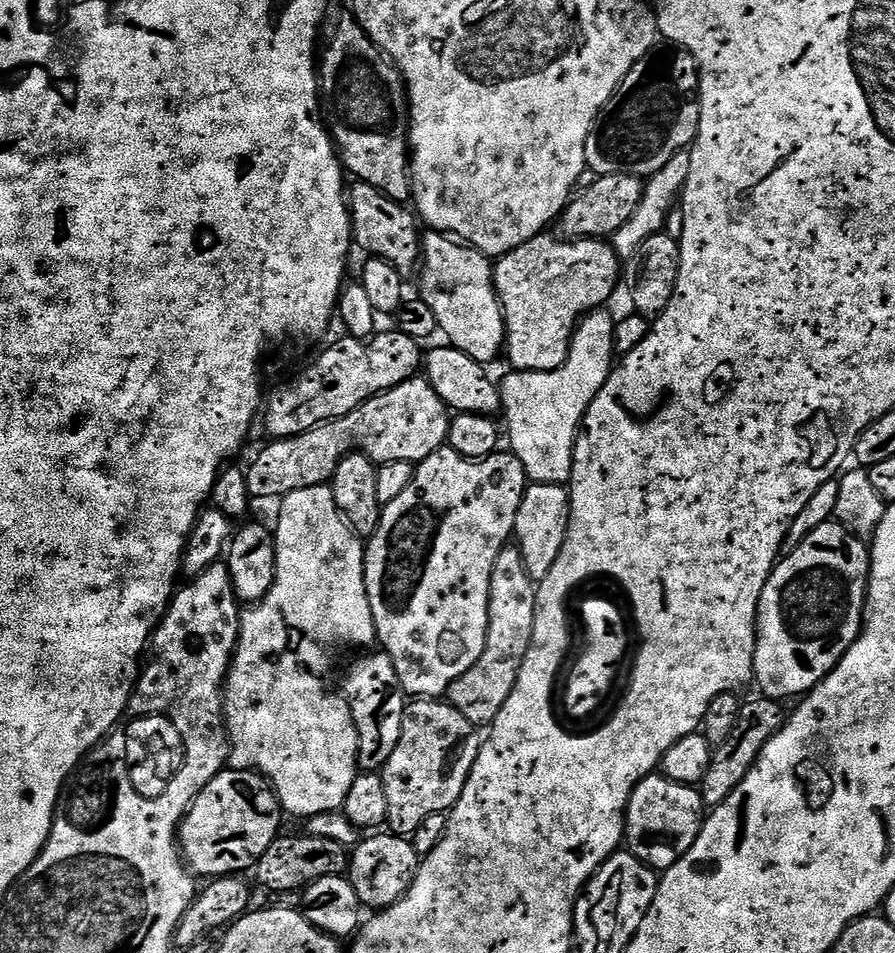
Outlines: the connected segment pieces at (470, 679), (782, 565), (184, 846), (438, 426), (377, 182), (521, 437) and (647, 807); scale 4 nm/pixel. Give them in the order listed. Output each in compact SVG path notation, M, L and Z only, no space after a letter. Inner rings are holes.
M515 546L502 549L490 574L488 633L482 658L478 658L478 662L474 662L462 678L454 681L446 693L447 703L452 704L454 710L458 710L458 714L462 714L462 718L471 724L491 726L494 718L498 718L498 710L506 706L506 698L510 698L514 682L518 682L518 674L534 634L536 590L537 585L526 570L526 562L522 562L520 549Z
M829 522L818 526L818 530L814 530L814 534L810 534L802 542L802 546L795 548L793 552L787 553L773 568L770 578L766 582L766 586L762 590L762 598L758 606L758 614L756 615L756 653L754 654L754 684L761 688L765 697L787 701L787 696L803 697L805 694L817 688L822 681L829 676L834 670L834 666L838 666L838 662L846 654L846 650L850 650L850 646L860 636L860 627L864 624L864 603L868 597L868 571L872 565L870 559L870 548L865 541L858 539L854 534L847 532L844 527L835 522Z
M229 767L218 773L214 782L210 782L210 786L206 786L206 790L202 790L202 794L198 794L195 802L188 808L178 833L180 851L185 864L197 877L219 878L244 874L247 873L247 868L248 871L255 869L262 854L266 854L269 846L281 835L280 823L283 820L286 820L286 813L280 807L280 800L265 777L255 770Z
M427 379L407 380L402 382L402 386L394 386L370 398L362 406L358 406L358 410L346 414L346 418L316 424L314 430L306 430L306 434L298 434L294 438L268 442L268 445L257 454L256 461L250 466L247 465L248 495L252 498L256 496L283 498L289 496L294 490L306 490L310 486L319 484L327 485L331 481L334 470L338 470L338 462L342 462L342 458L350 452L360 452L363 456L370 457L372 463L377 466L386 462L425 460L430 454L445 447L449 423L450 409L442 402L442 398L438 398L438 394L432 389Z
M351 15L344 16L332 28L332 33L328 36L328 45L323 45L322 55L318 60L318 79L320 82L320 95L322 97L323 107L327 112L327 126L332 133L333 140L336 141L336 147L340 153L341 161L349 173L356 175L355 179L362 184L369 184L382 194L401 202L407 201L412 195L412 174L410 171L410 109L408 107L408 86L404 83L404 75L400 73L399 68L393 64L392 59L384 54L379 46L368 37L362 30L362 26Z
M608 310L590 312L576 327L570 354L561 368L549 372L512 370L504 384L502 380L499 390L502 416L508 419L506 444L518 462L522 462L531 483L567 485L571 481L576 438L590 402L594 402L612 373L615 347L614 316Z
M662 774L647 776L640 780L638 786L630 794L628 809L624 811L624 838L627 851L653 870L663 870L674 866L694 846L700 833L700 827L706 819L706 805L700 797L699 787L691 784L679 784Z

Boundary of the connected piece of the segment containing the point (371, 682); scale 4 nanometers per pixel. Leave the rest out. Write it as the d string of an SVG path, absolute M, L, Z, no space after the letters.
M376 650L373 656L361 655L351 683L344 688L352 696L352 718L356 727L356 762L365 772L380 772L390 762L398 738L402 738L402 718L406 707L406 693L398 682L398 670L384 651Z

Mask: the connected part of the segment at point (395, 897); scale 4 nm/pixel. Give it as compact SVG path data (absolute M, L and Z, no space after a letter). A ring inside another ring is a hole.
M368 834L351 849L346 878L354 886L365 909L389 908L403 898L420 869L421 856L414 850L411 839L395 834Z

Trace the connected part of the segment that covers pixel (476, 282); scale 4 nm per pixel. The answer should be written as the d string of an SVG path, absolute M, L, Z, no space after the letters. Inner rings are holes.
M429 231L422 240L422 267L419 269L420 292L419 299L434 310L436 327L442 333L449 345L462 354L474 358L479 364L491 365L496 355L505 351L504 346L504 312L500 309L500 297L496 294L494 283L494 268L489 257L445 233Z

